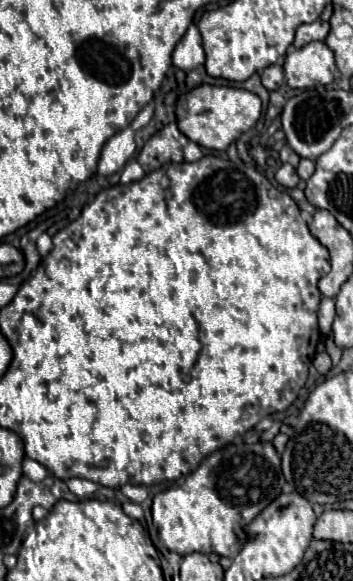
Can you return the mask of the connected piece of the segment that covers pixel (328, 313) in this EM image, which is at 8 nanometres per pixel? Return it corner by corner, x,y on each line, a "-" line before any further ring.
322,297
320,309
318,309
318,323
320,323
320,331
322,335
328,335
332,331
332,321
334,321
334,299
330,297

